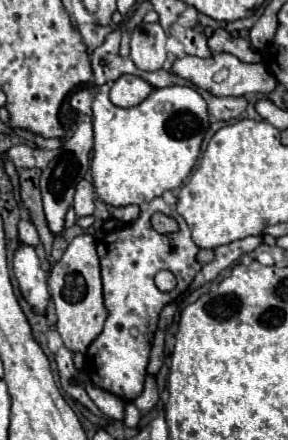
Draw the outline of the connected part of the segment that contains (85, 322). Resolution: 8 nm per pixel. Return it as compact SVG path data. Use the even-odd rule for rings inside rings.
M82 233L72 239L62 259L50 269L48 289L56 307L58 333L66 349L84 355L90 343L102 333L104 321L108 317L108 309L104 305L104 295L102 295L100 261L96 255L96 241L92 233Z

